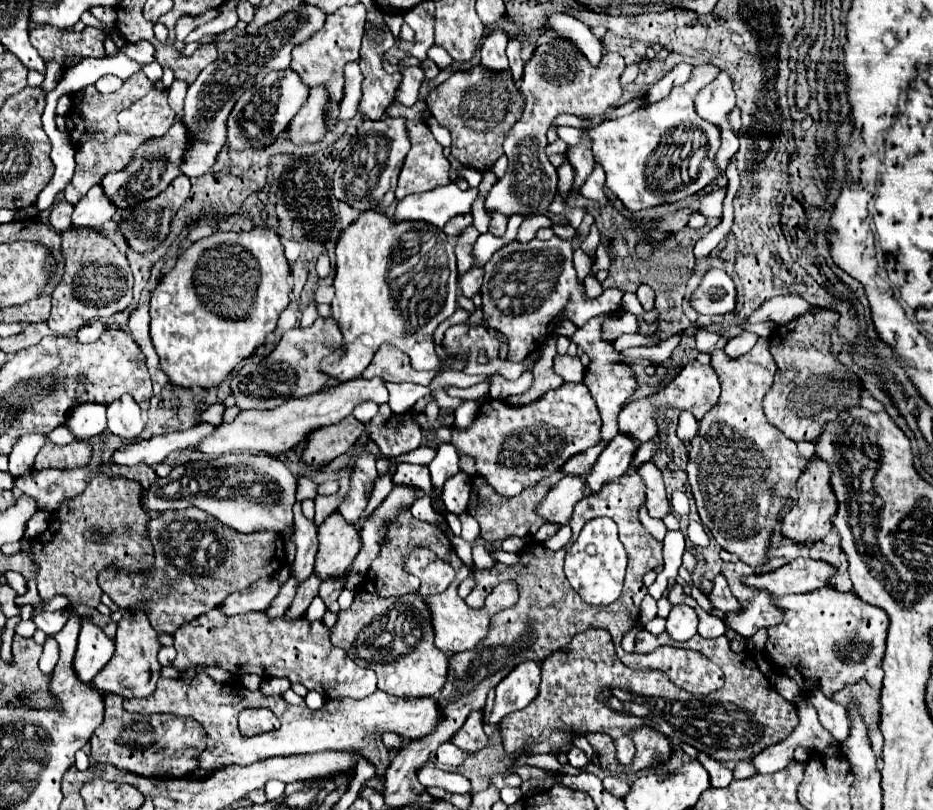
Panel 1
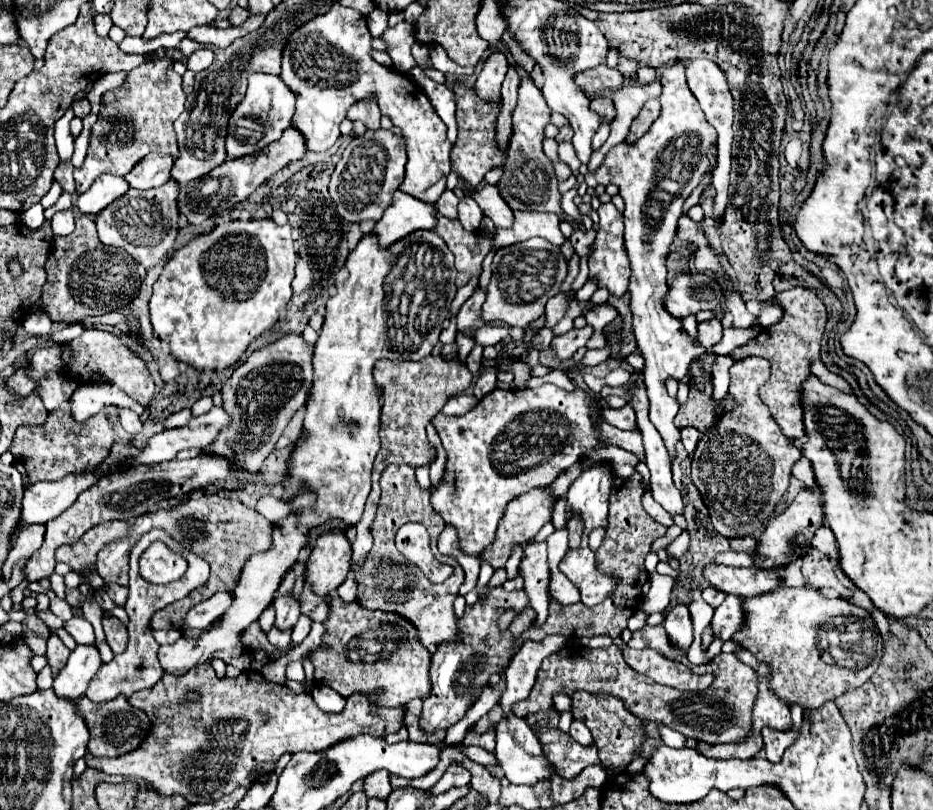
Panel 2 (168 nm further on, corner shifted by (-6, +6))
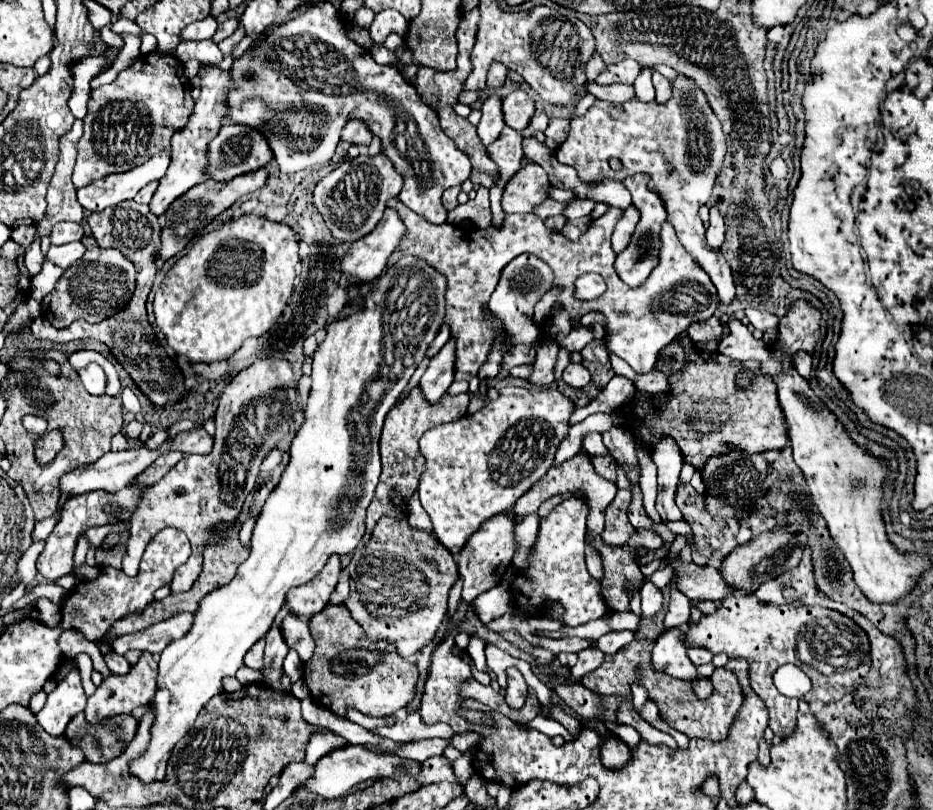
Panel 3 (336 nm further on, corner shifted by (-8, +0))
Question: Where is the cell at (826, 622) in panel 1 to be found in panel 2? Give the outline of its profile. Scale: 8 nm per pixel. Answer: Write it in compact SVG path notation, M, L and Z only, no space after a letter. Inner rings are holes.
M781 587L773 593L761 597L751 597L745 601L747 625L733 635L745 649L749 649L759 661L765 661L773 669L771 685L781 699L791 705L797 703L803 709L819 709L823 703L837 699L839 695L855 689L867 681L863 671L841 669L837 665L825 665L821 661L821 649L817 647L817 637L821 625L837 615L863 617L863 609L841 597L825 597L813 587Z

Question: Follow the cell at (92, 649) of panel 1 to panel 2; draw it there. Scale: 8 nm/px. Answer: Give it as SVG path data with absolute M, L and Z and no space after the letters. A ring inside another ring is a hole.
M77 645L67 665L53 681L55 693L65 699L79 699L81 695L85 695L89 681L95 677L101 665L103 661L95 645Z

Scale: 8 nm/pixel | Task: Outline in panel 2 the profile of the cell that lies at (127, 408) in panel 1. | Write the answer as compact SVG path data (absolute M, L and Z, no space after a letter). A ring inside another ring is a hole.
M119 407L119 421L121 421L121 427L123 427L127 433L131 433L131 435L139 433L141 427L143 427L139 415L137 415L135 411L131 411L131 409Z

